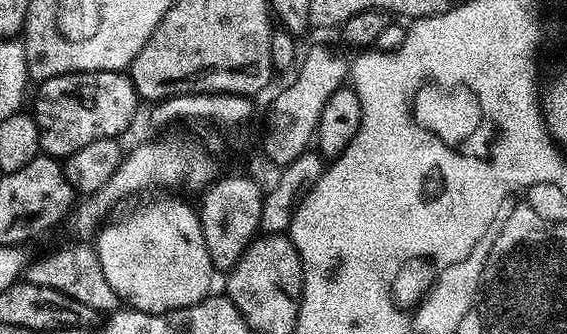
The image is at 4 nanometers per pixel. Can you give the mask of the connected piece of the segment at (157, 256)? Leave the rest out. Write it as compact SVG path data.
M155 201L133 210L112 225L105 225L98 230L99 238L94 238L93 244L101 259L101 271L105 271L105 279L117 291L124 306L142 313L168 313L195 305L212 292L209 247L205 247L199 214L192 206L190 209L183 201Z

